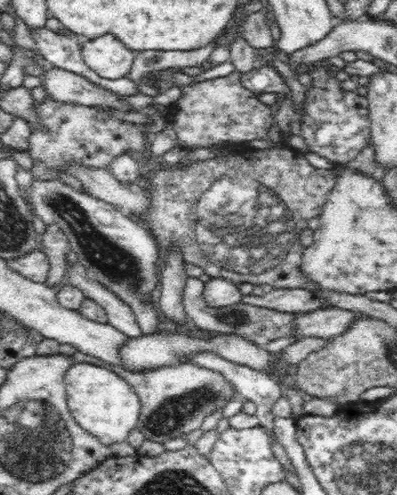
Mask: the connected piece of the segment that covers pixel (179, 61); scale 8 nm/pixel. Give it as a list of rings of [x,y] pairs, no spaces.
[[[216,39],[210,41],[205,47],[193,51],[140,51],[136,54],[131,71],[127,77],[132,79],[137,86],[138,93],[149,97],[160,96],[161,92],[154,87],[147,86],[142,79],[145,73],[169,70],[182,67],[199,67],[207,62],[213,49],[217,47]]]

